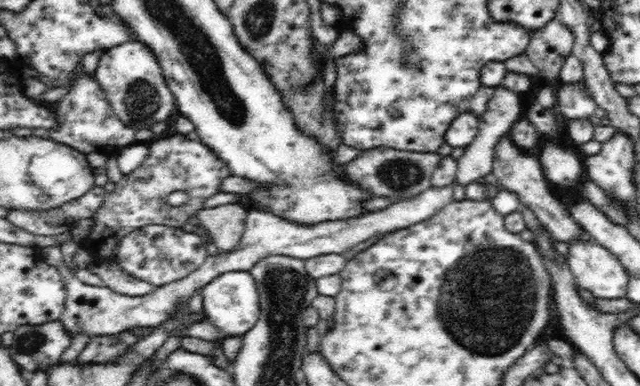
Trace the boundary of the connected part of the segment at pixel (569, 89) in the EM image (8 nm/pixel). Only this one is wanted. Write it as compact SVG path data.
M585 81L563 84L557 91L555 105L557 114L567 119L589 118L598 107Z

